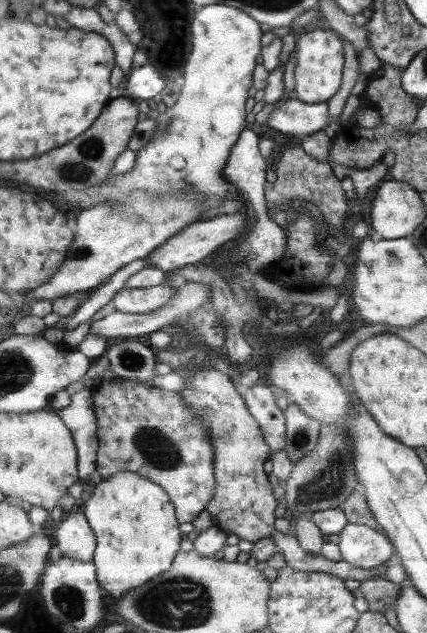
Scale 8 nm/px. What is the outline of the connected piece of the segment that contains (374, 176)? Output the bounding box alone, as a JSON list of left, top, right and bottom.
[331,160,390,205]

